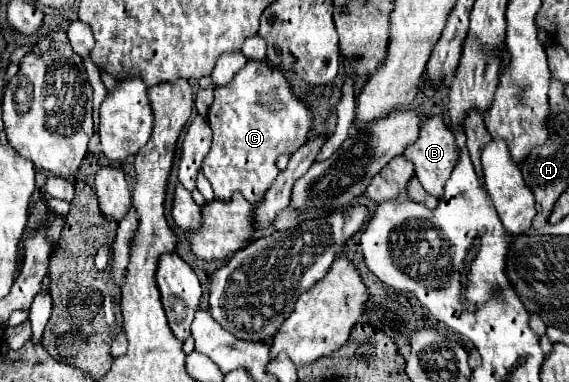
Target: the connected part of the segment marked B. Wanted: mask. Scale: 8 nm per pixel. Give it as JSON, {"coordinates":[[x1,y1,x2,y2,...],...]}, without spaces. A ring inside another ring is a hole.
{"coordinates":[[426,116,422,120,422,124,420,124,418,140,414,144,410,144,404,150,402,156,414,164,414,172,416,172,416,178,420,180,422,188,428,194,432,194,432,196,442,198,444,182,448,180,448,174,452,172,452,168,456,164,456,142,454,142,454,134,444,124,444,120,440,116]]}

